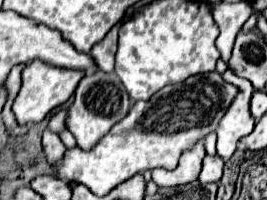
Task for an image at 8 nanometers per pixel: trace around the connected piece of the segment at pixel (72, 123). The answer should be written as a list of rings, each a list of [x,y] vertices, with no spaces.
[[[104,71],[86,73],[86,77],[80,81],[74,93],[74,103],[66,113],[66,129],[76,137],[76,145],[86,151],[92,149],[112,129],[112,125],[116,125],[120,119],[128,115],[130,111],[128,99],[130,97],[116,73],[104,73]]]

